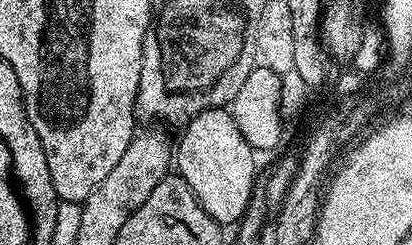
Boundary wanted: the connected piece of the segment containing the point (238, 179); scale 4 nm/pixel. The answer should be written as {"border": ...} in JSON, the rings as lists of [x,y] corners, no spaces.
{"border":[[[214,108],[199,112],[180,131],[181,143],[175,146],[175,170],[195,192],[203,209],[222,224],[240,222],[247,204],[251,200],[253,179],[259,167],[253,163],[255,151],[243,140],[239,124],[235,124],[232,113],[225,108]]]}

